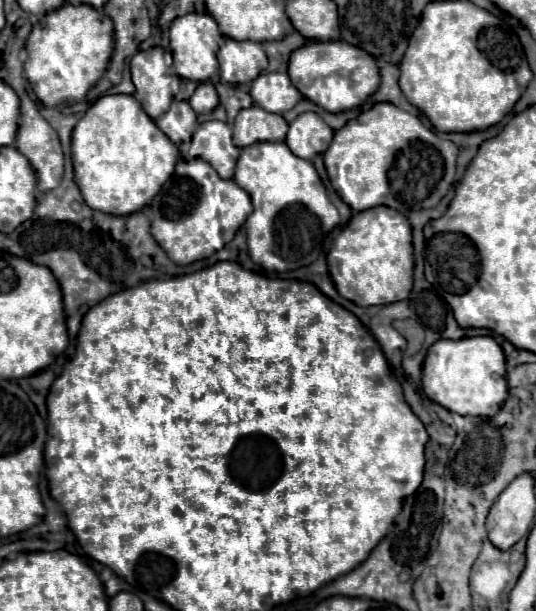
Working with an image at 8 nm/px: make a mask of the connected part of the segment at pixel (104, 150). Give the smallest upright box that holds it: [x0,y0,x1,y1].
[72,95,176,215]

